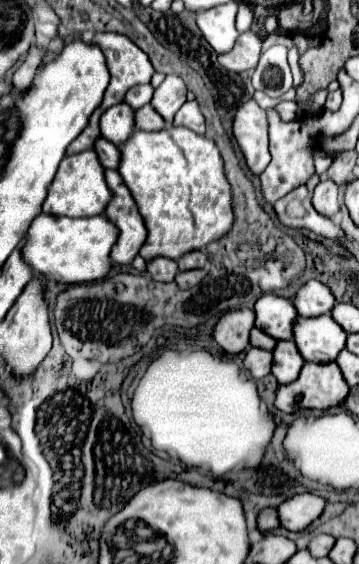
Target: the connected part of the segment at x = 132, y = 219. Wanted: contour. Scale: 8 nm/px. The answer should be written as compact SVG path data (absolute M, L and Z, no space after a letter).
M106 170L106 180L112 192L116 192L112 204L108 204L106 216L120 228L120 238L116 242L116 248L112 250L112 260L116 264L130 264L144 246L148 230L144 226L144 218L136 208L134 196L124 184L118 170Z

